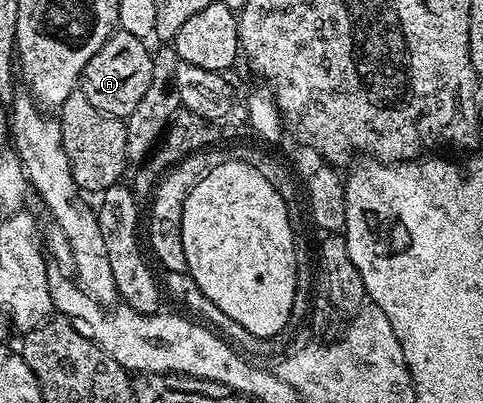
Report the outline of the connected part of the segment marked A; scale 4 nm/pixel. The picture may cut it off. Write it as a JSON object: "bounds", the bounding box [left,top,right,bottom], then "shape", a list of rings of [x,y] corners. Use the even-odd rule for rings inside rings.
{"bounds":[81,30,153,118],"shape":[[[116,30],[110,38],[89,58],[81,77],[81,91],[97,110],[110,116],[126,118],[137,110],[137,102],[145,98],[145,90],[149,90],[149,82],[153,74],[151,61],[152,49],[141,38],[133,34]]]}

